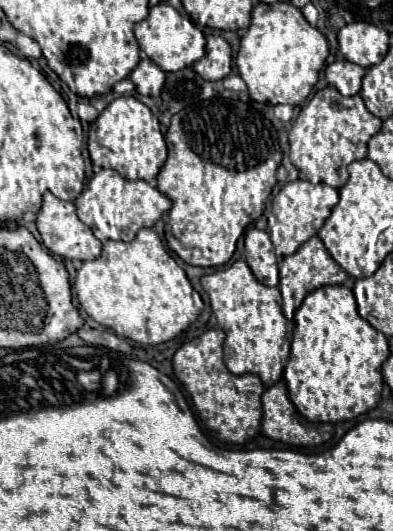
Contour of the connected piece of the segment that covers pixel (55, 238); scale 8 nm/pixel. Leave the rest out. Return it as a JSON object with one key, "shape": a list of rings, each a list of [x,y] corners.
{"shape":[[[50,191],[44,193],[44,203],[42,209],[38,211],[38,219],[36,219],[42,243],[54,253],[60,255],[64,259],[80,259],[80,261],[92,261],[98,259],[102,253],[102,243],[94,237],[92,229],[88,225],[84,225],[78,215],[76,215],[76,207],[70,201],[60,201],[58,197],[54,197]]]}

